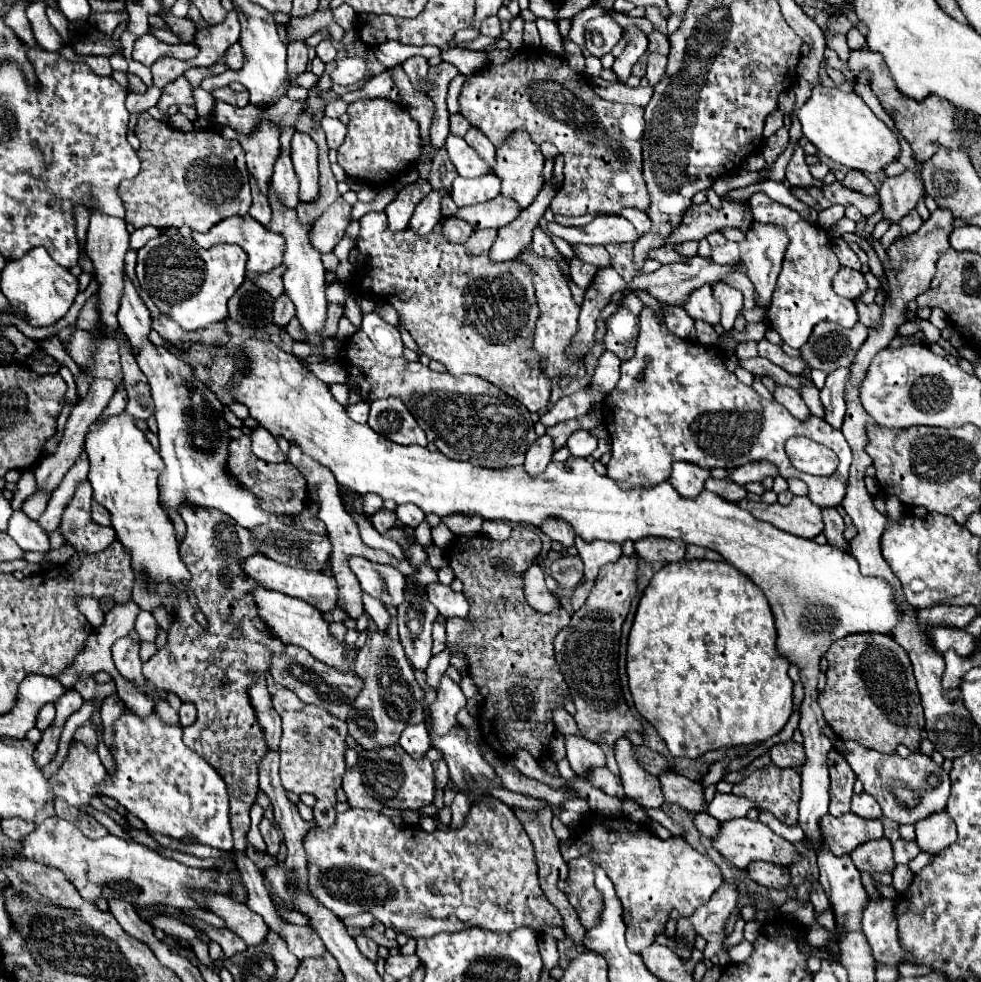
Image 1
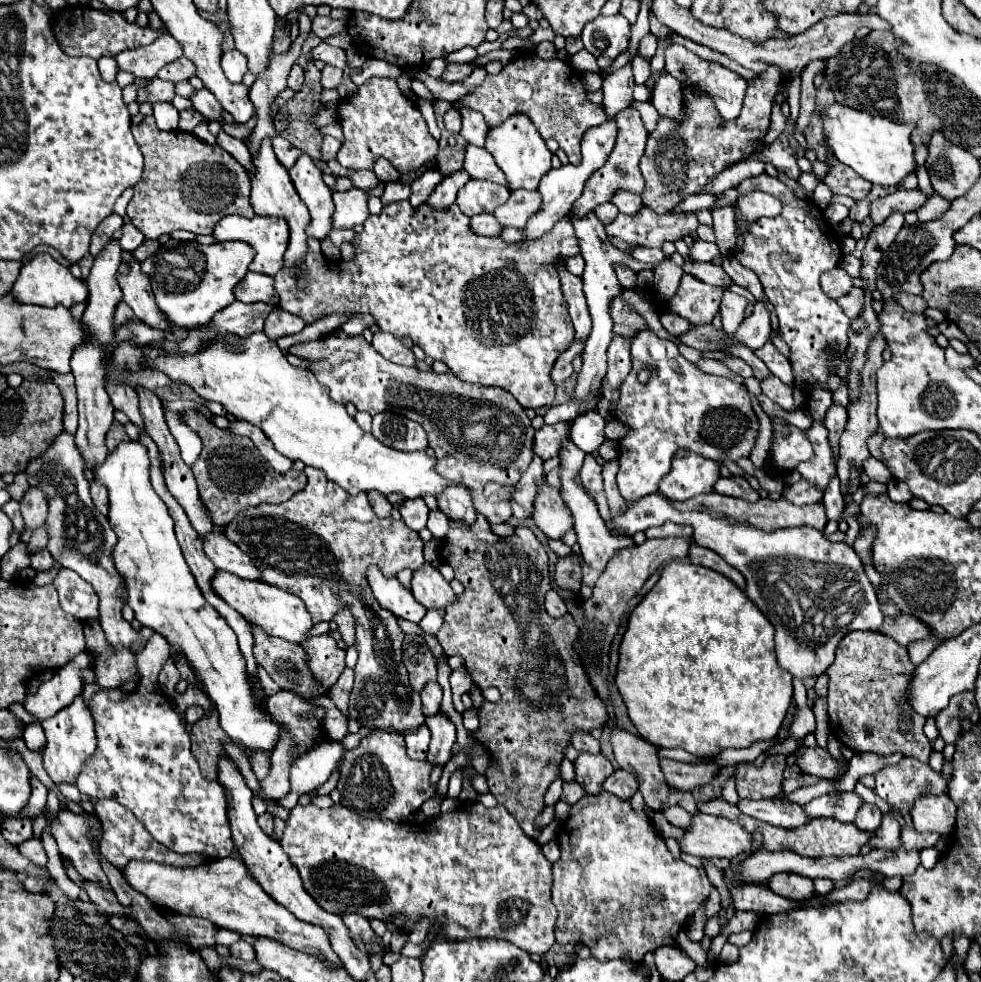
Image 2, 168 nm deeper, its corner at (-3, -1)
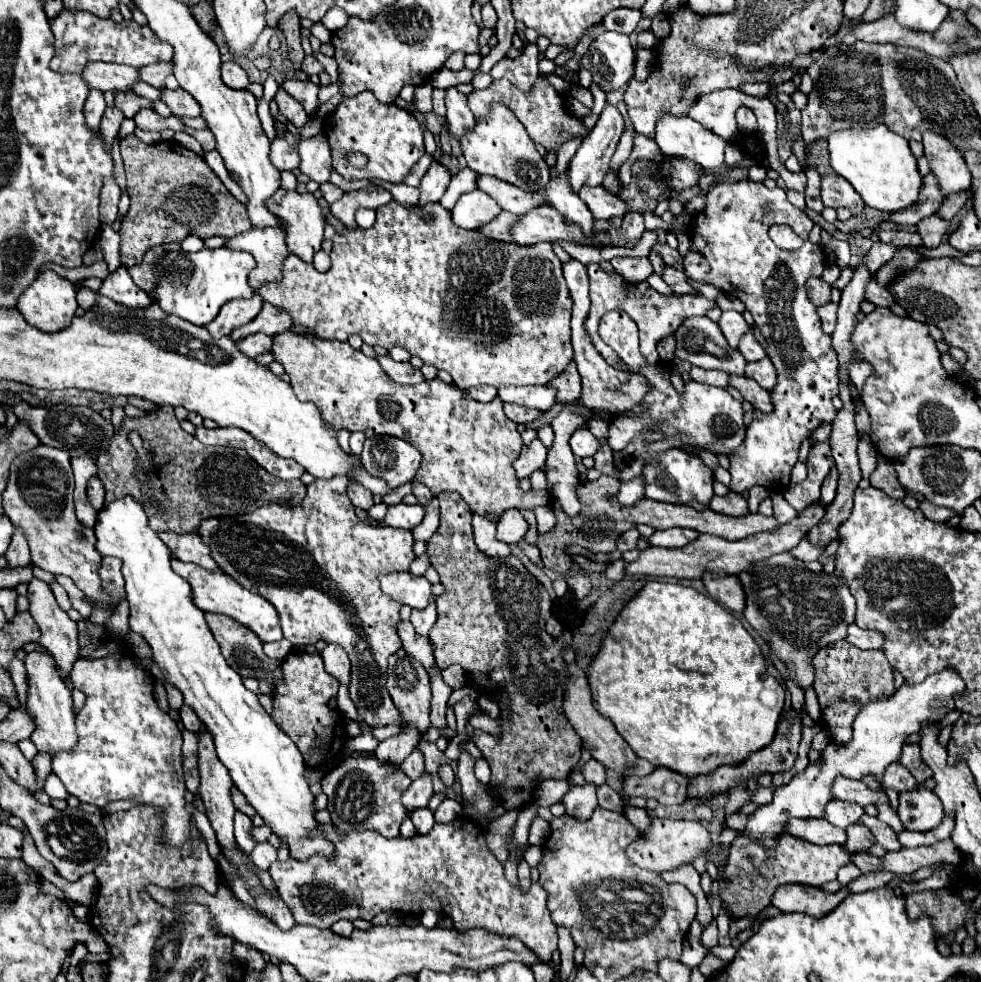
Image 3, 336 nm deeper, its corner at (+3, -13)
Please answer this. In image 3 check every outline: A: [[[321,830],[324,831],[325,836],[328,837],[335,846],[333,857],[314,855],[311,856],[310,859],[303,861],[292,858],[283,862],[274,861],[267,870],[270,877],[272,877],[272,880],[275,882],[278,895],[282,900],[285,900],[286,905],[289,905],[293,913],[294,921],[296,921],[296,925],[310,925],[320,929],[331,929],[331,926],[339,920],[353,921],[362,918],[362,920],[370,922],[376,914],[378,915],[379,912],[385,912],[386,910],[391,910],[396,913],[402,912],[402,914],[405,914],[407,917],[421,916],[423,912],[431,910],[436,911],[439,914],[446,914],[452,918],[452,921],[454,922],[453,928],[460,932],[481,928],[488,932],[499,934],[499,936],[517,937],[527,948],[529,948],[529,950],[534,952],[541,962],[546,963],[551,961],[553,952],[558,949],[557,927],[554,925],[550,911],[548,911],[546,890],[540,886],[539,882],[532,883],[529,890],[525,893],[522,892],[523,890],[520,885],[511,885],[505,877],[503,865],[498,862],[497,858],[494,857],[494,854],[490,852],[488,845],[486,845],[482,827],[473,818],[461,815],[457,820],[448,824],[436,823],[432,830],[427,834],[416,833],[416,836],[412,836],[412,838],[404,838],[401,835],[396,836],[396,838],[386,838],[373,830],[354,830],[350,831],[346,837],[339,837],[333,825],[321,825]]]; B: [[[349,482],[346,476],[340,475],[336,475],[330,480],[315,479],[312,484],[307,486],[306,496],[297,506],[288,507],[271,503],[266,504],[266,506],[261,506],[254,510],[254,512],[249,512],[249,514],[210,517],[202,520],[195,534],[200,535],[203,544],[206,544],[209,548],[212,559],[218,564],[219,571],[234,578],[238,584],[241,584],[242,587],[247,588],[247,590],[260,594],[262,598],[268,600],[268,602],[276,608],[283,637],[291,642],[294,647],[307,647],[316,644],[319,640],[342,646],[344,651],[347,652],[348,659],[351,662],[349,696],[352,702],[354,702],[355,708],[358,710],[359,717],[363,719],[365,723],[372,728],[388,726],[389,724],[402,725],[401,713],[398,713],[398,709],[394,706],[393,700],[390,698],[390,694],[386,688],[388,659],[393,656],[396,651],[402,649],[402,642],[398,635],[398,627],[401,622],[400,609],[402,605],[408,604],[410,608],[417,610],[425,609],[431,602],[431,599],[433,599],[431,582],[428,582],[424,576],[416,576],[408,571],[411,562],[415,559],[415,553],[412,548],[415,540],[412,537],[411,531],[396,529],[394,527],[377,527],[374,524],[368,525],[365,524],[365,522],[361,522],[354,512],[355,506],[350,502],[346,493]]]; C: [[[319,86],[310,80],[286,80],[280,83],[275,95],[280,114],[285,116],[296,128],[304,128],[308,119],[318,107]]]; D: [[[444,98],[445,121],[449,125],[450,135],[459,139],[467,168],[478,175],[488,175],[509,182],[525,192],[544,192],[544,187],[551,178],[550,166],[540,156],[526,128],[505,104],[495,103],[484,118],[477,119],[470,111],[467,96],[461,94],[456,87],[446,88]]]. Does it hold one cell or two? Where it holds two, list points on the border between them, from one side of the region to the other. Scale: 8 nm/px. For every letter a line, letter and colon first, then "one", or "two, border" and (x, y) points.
A: one
B: two, border (407, 571), (402, 570), (381, 574), (377, 578), (380, 588), (402, 604)
C: two, border (279, 88), (281, 87), (291, 95), (310, 117)
D: two, border (476, 118), (470, 129), (460, 139)

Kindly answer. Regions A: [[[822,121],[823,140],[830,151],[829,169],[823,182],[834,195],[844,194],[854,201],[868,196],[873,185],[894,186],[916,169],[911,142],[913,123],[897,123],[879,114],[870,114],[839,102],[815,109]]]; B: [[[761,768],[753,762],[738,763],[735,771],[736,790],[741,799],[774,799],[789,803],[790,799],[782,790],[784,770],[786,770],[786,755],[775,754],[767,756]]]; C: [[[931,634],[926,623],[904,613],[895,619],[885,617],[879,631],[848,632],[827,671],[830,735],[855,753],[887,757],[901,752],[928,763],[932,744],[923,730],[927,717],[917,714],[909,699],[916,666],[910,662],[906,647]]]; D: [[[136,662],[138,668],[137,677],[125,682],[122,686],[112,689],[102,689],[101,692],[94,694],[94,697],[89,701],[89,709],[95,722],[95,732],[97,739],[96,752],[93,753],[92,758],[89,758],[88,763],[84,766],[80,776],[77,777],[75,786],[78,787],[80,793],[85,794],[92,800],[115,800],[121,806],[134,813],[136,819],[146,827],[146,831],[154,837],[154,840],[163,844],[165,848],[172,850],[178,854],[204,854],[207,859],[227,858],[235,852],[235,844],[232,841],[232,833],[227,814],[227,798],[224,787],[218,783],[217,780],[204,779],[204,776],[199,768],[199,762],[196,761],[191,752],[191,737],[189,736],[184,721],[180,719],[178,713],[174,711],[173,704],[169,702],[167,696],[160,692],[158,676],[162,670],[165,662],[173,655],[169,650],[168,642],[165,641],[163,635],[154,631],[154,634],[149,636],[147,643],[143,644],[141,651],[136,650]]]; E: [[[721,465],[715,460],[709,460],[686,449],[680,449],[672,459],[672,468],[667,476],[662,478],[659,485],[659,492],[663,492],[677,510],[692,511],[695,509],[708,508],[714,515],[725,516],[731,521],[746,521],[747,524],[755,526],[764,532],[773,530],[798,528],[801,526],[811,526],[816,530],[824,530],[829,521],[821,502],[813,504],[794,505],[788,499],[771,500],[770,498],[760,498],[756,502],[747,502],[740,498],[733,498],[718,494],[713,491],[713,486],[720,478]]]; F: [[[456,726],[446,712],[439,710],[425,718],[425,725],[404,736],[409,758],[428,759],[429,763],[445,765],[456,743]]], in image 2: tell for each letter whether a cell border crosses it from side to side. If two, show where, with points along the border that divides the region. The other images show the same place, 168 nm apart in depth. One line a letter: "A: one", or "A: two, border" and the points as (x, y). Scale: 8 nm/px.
A: two, border (831, 155), (841, 163), (851, 167), (872, 185)
B: one
C: two, border (879, 632), (890, 635), (905, 647)
D: one
E: two, border (713, 491), (699, 493), (683, 501), (673, 501)
F: two, border (425, 724), (430, 733), (427, 758)

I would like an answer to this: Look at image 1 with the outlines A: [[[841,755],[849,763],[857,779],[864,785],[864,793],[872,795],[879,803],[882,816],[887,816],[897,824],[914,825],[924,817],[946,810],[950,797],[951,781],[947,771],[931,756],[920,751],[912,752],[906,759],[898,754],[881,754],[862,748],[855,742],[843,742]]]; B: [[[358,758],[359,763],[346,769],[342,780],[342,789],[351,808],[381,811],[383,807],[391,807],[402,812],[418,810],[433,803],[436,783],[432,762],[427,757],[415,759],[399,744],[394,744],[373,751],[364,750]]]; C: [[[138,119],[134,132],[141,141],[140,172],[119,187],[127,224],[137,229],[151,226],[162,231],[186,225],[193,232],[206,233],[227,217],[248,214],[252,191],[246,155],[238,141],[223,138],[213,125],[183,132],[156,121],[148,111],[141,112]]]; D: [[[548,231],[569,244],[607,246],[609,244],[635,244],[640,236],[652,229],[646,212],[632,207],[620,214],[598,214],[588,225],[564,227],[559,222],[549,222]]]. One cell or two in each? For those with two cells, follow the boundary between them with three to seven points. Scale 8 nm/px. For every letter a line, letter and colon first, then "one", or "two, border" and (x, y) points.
A: one
B: one
C: one
D: two, border (620, 214), (631, 224), (640, 235)

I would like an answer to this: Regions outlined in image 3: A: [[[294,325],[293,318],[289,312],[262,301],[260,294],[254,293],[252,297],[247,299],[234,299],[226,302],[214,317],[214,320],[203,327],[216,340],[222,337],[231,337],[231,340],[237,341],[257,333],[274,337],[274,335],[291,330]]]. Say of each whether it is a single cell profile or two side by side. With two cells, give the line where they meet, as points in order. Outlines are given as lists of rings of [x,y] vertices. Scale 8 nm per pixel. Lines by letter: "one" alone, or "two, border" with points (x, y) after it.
A: two, border (263, 301), (259, 312), (245, 324), (236, 327), (230, 334), (231, 336)

